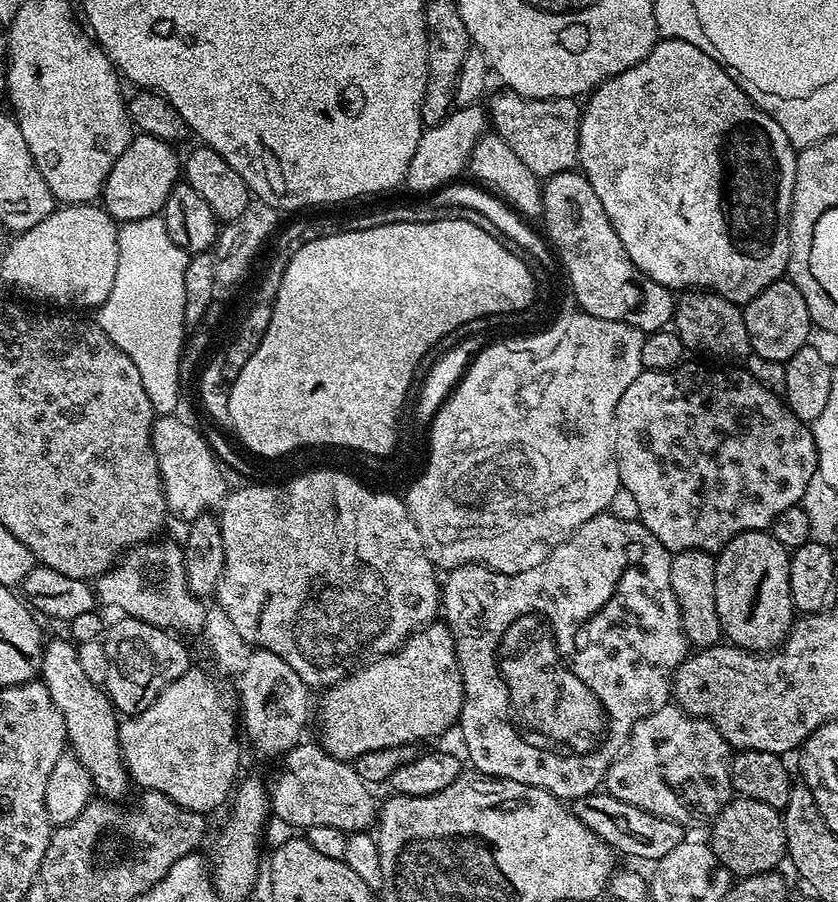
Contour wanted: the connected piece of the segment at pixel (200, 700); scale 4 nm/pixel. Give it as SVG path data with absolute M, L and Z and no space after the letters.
M196 666L189 667L186 674L182 674L182 678L178 678L174 682L170 682L170 686L163 688L158 694L158 698L150 706L146 706L146 710L142 710L136 716L130 716L119 721L120 726L120 754L124 758L124 766L128 770L129 777L133 781L136 780L141 785L141 789L149 792L161 792L166 798L170 798L178 806L188 808L191 812L202 812L211 814L215 808L225 807L226 801L233 795L234 785L237 783L240 772L240 744L236 741L236 732L238 736L238 720L232 717L232 712L228 709L228 704L224 701L224 696L220 693L220 688L216 685L216 680L208 672Z

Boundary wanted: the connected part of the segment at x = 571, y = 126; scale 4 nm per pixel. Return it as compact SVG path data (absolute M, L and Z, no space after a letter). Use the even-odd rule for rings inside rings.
M500 90L500 93L492 100L492 108L490 107L490 124L494 129L495 135L502 138L502 142L506 142L506 146L510 146L510 150L514 150L514 154L518 154L518 158L522 158L522 162L526 162L526 166L530 166L530 170L535 176L547 178L558 174L559 172L570 172L577 167L580 155L578 154L578 130L580 129L580 114L582 108L573 98L558 98L557 100L539 100L538 98L526 98L517 92Z

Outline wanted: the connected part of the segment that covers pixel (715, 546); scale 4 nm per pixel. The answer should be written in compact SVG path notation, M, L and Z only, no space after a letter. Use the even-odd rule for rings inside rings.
M681 363L666 372L650 372L642 370L634 382L618 398L616 407L616 422L614 425L614 455L620 486L630 490L634 502L638 502L639 521L662 542L662 546L675 554L682 550L697 548L703 552L719 553L734 537L743 532L759 532L771 529L774 518L782 514L782 510L790 510L801 503L806 486L818 476L818 454L814 446L812 429L805 421L797 418L788 405L768 385L758 382L746 370L740 372L723 372L720 368L707 368L704 364Z

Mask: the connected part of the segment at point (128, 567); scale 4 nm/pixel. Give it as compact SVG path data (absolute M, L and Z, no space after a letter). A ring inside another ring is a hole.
M149 542L129 549L112 569L97 577L94 591L97 599L136 620L167 628L172 632L201 633L207 605L190 591L186 582L183 549L176 543Z

